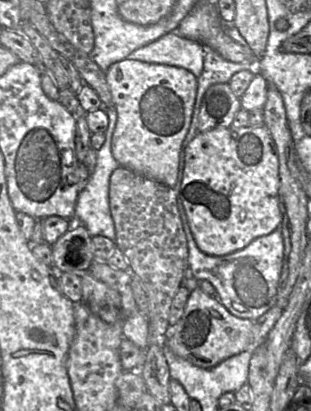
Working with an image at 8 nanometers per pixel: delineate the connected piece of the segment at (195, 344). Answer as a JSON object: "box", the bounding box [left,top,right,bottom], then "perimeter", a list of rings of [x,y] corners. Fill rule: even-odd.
{"box":[166,286,256,369],"perimeter":[[[198,286],[190,293],[179,322],[173,327],[169,326],[166,344],[177,356],[208,369],[241,352],[253,352],[253,341],[256,337],[255,320],[236,317],[219,299],[208,296]]]}

